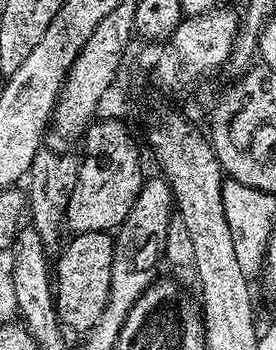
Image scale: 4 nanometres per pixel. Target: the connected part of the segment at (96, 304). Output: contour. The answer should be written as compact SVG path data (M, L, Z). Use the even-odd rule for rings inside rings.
M77 232L72 241L63 246L60 260L54 263L54 294L59 308L60 322L65 328L73 327L80 333L87 333L102 317L106 301L110 297L110 273L114 239L109 232Z

